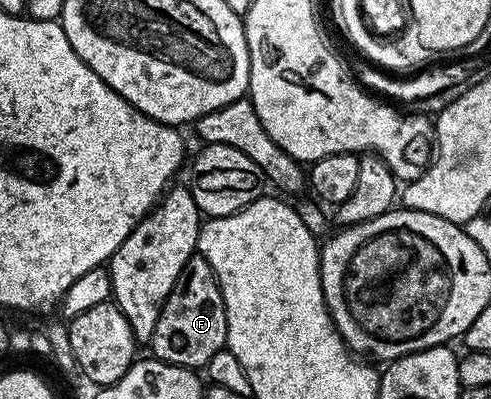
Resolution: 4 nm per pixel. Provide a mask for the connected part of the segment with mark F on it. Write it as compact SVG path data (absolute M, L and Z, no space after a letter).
M200 255L192 256L188 263L184 263L184 271L180 271L180 279L176 279L176 287L168 295L160 311L160 319L156 319L156 331L148 342L153 356L164 363L179 365L185 369L201 370L216 355L216 351L226 348L226 336L228 335L228 315L224 307L224 295L218 286L216 275L208 263Z

